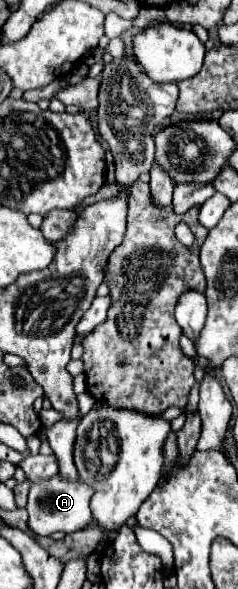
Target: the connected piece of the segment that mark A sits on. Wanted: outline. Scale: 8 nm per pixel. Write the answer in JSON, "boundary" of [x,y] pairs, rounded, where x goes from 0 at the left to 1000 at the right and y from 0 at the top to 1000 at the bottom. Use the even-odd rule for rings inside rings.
{"boundary":[[[227,805],[210,815],[134,818],[118,839],[118,893],[134,903],[168,910],[202,910],[218,903],[328,903],[395,886],[378,866],[378,846],[395,842],[395,829],[353,822],[345,815],[277,815],[252,805]],[[193,876],[193,879],[185,879]]]}

